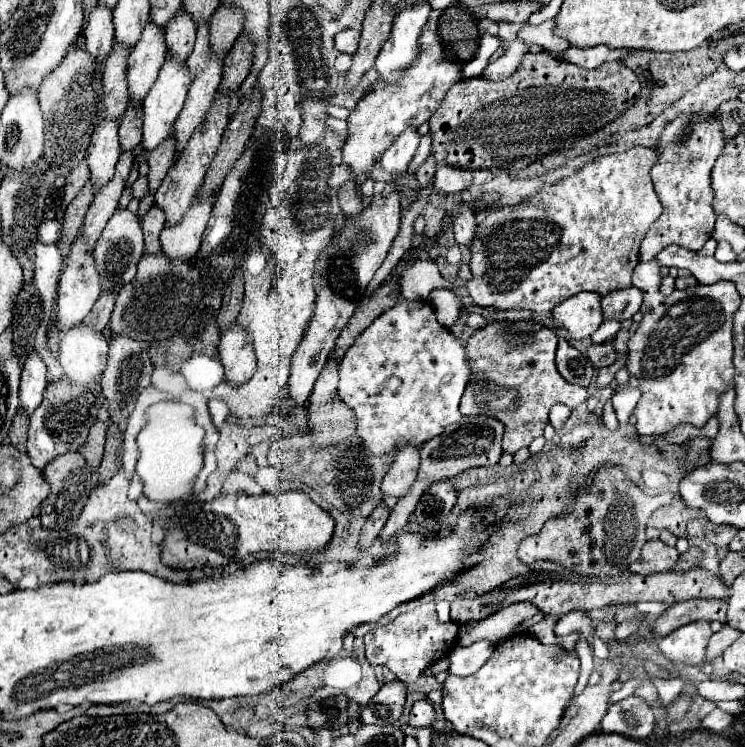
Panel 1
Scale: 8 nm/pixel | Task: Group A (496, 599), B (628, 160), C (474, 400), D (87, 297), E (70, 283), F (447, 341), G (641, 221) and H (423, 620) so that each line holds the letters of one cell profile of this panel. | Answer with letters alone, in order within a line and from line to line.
A
B G
C
D E
F
H

